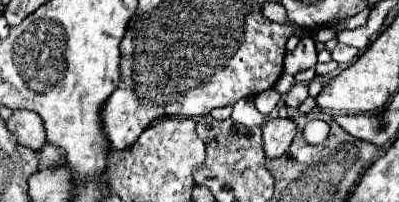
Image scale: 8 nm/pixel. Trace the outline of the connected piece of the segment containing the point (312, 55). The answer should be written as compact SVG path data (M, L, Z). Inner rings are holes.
M303 37L299 45L285 55L285 73L295 75L303 69L313 67L315 63L317 63L317 51L315 51L313 37Z

